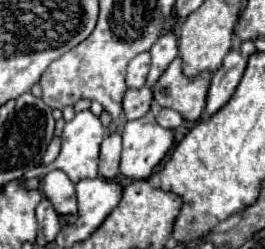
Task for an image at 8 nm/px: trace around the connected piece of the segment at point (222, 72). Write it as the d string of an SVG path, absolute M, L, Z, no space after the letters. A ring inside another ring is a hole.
M232 49L226 55L224 65L212 77L210 91L208 91L208 103L206 103L208 115L214 115L220 107L224 107L230 101L230 97L234 95L242 79L244 69L246 69L246 57L242 57L238 49Z

